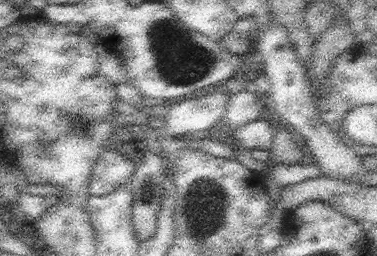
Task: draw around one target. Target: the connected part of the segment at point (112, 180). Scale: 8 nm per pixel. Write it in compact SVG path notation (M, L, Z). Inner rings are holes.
M107 149L100 154L92 167L88 191L93 197L113 193L123 183L129 183L133 168L127 166L127 160L116 151Z

